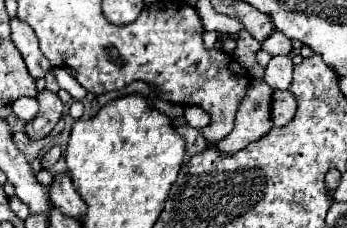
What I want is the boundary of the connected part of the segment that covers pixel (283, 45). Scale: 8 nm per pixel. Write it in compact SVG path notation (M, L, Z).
M275 30L273 36L269 36L261 46L263 46L263 50L267 50L271 56L277 56L277 54L287 56L287 54L291 54L291 50L293 50L291 40L289 40L285 34L277 32L277 30Z

